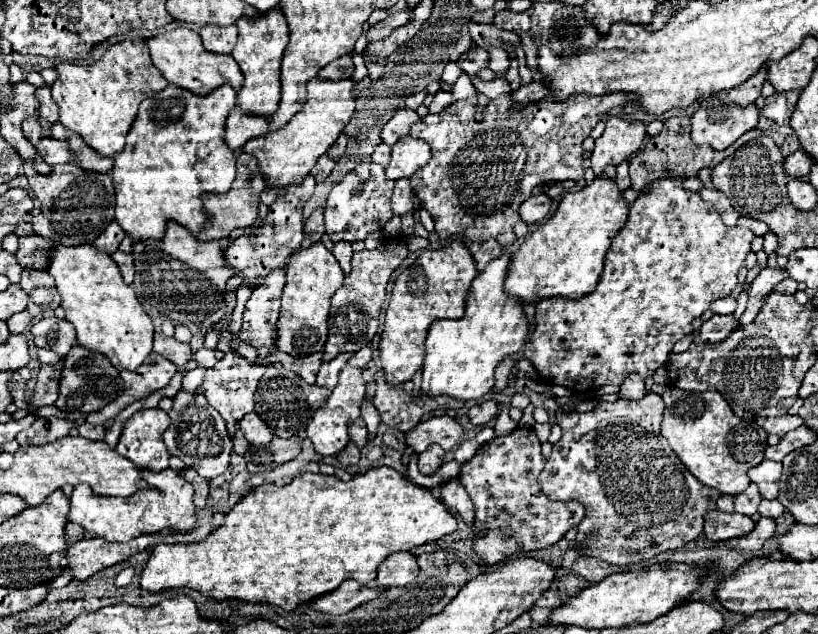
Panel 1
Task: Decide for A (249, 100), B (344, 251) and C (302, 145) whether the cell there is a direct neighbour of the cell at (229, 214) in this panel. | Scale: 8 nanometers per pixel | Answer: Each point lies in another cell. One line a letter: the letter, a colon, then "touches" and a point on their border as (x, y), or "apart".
A: apart
B: apart
C: touches (258, 166)

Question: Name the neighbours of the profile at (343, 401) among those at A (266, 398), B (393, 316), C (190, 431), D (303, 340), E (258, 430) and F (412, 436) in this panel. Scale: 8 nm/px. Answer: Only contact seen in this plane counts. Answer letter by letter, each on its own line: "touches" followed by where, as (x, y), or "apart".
A: touches (316, 410)
B: apart
C: apart
D: apart
E: apart
F: apart

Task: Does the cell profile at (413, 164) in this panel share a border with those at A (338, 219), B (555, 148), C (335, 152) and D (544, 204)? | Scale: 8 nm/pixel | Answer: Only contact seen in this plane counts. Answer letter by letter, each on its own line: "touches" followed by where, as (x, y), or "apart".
A: touches (386, 176)
B: touches (430, 148)
C: apart
D: apart

